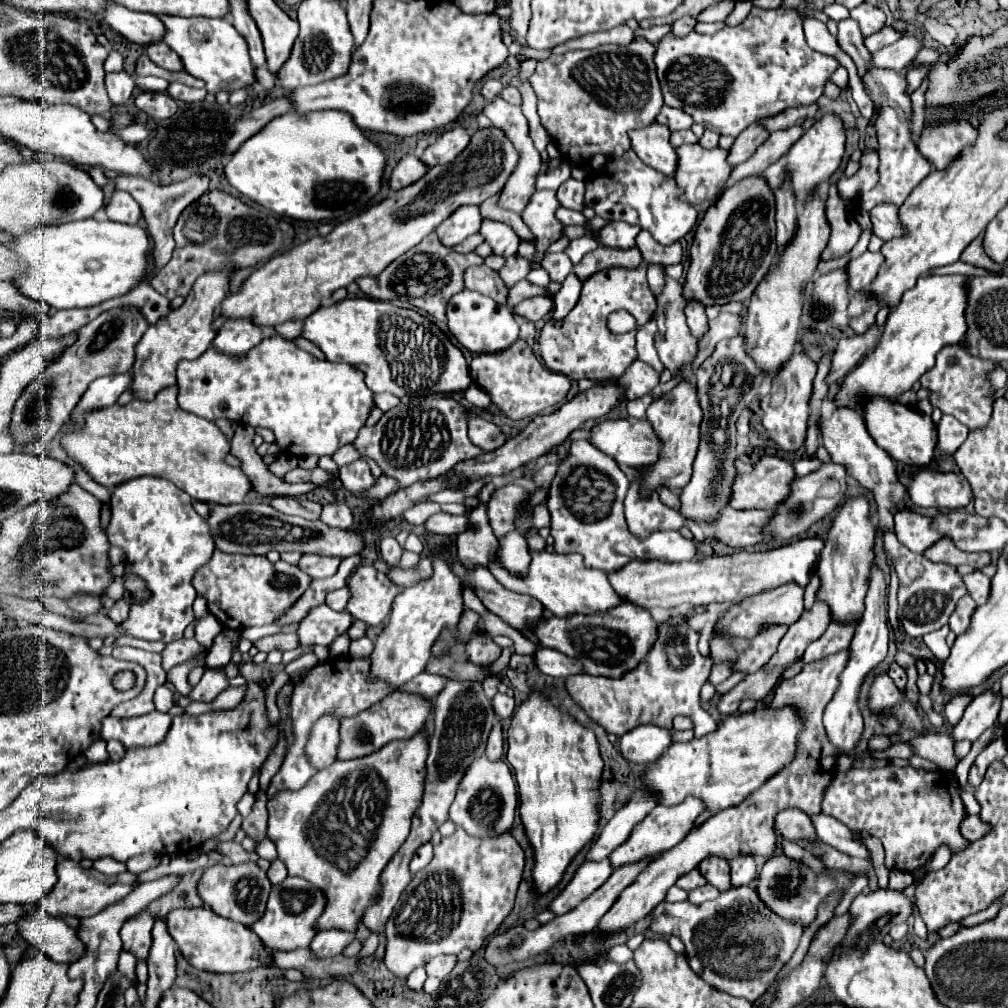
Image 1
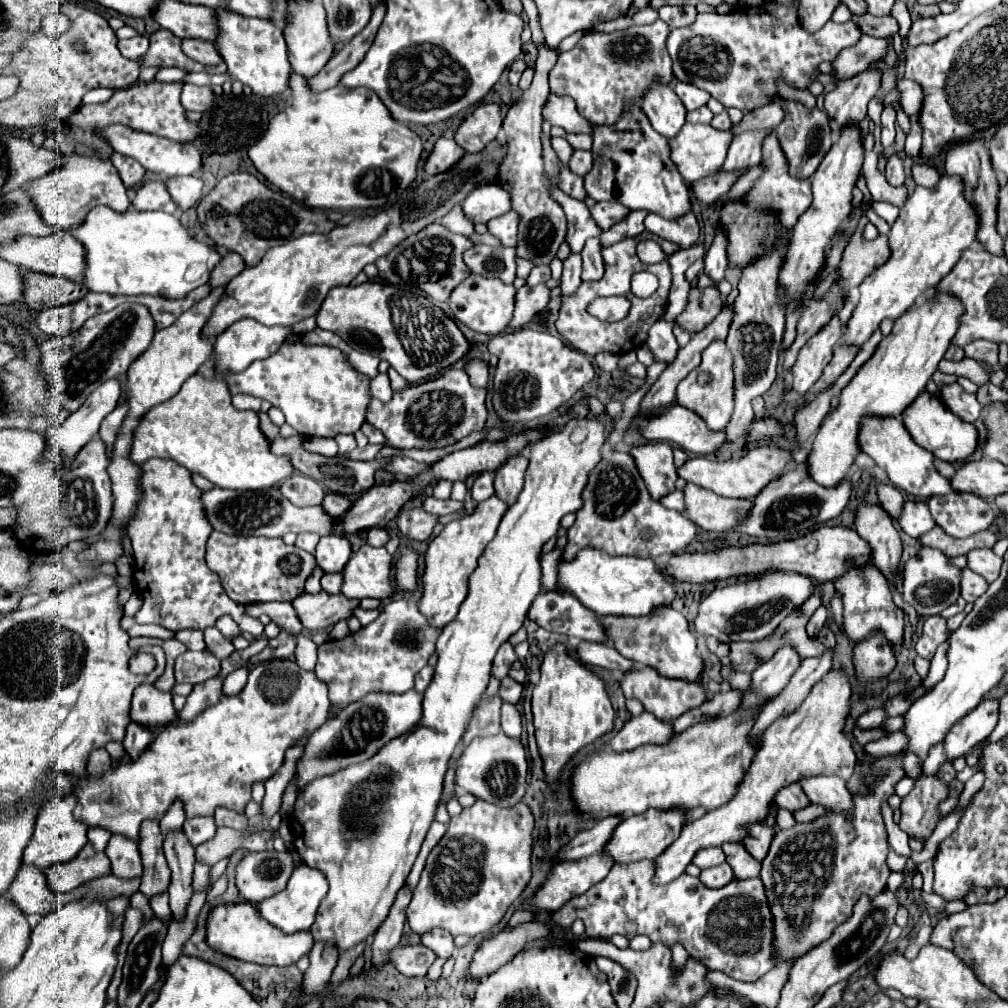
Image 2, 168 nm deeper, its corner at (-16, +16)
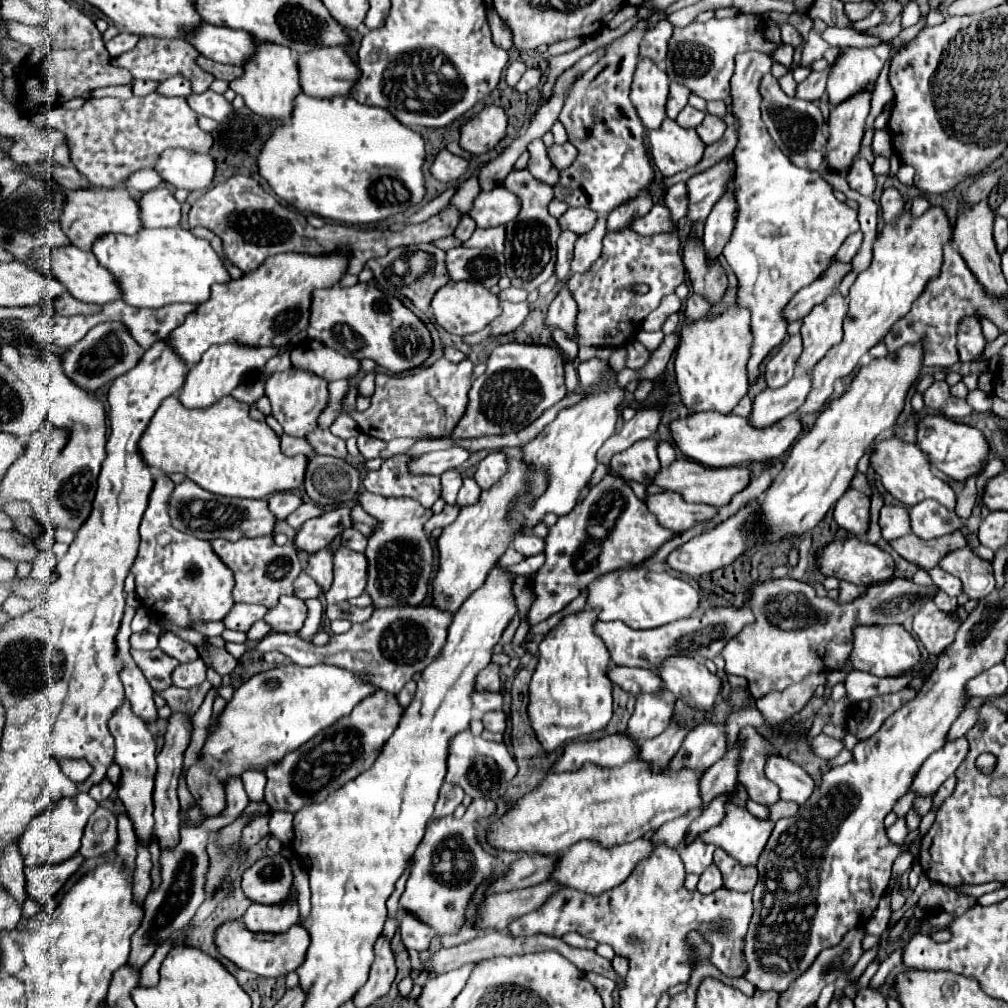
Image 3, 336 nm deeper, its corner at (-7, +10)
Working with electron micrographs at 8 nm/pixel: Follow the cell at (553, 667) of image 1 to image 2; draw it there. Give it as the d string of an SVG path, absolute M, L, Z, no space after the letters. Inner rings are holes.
M582 642L576 652L578 652L578 658L588 666L600 666L606 670L616 670L616 672L634 670L634 662L620 656L620 652L616 652L616 648L612 648L608 644Z

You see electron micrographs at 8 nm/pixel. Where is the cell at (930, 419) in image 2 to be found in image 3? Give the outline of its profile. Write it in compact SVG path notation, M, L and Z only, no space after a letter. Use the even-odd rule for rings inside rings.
M927 414L919 420L917 424L917 446L929 456L931 466L935 466L939 472L943 472L949 478L955 480L965 480L973 474L977 474L985 464L987 464L987 440L983 434L967 424L953 422L949 418L937 416L937 414Z

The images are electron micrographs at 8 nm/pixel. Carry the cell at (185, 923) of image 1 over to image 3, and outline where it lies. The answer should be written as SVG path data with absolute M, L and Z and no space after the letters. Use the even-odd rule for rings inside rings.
M223 922L217 932L215 932L215 946L217 950L237 964L243 970L255 972L265 978L279 978L287 976L289 972L297 970L303 964L307 946L309 946L309 936L307 930L303 930L299 924L295 924L291 930L283 934L255 934L243 926L243 922Z

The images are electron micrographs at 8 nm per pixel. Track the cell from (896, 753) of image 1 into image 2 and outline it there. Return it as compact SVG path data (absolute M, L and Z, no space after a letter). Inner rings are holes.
M854 728L854 730L852 730L852 736L856 738L856 742L858 742L860 746L864 746L868 740L878 740L878 738L882 738L882 736L884 736L884 730L880 730L880 728L876 728L876 730L858 730L858 728Z

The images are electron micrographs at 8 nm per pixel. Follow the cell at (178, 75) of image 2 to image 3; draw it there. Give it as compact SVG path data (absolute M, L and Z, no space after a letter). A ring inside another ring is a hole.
M135 80L133 82L133 94L135 96L145 96L145 94L151 94L159 88L159 82L153 82L153 80Z

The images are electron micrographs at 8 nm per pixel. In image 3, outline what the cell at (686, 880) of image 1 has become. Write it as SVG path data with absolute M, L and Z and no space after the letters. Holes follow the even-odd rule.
M697 838L697 842L687 844L685 848L681 848L681 860L685 862L685 870L689 874L701 874L707 866L713 864L713 852L715 846L703 842L701 838Z

